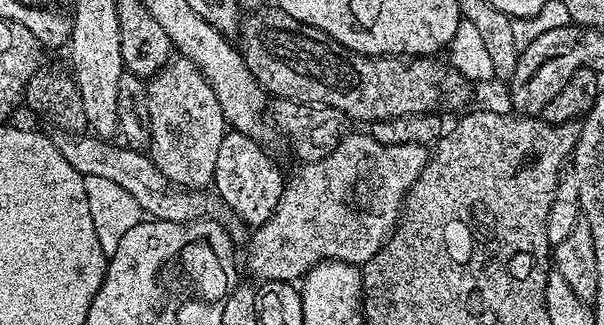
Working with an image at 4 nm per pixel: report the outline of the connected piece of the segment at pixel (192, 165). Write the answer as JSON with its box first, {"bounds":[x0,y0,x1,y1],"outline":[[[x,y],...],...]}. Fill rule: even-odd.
{"bounds":[148,55,227,190],"outline":[[[178,55],[160,68],[148,81],[151,146],[148,155],[173,184],[190,190],[205,190],[212,185],[219,145],[227,131],[225,115],[207,78],[186,56]]]}

